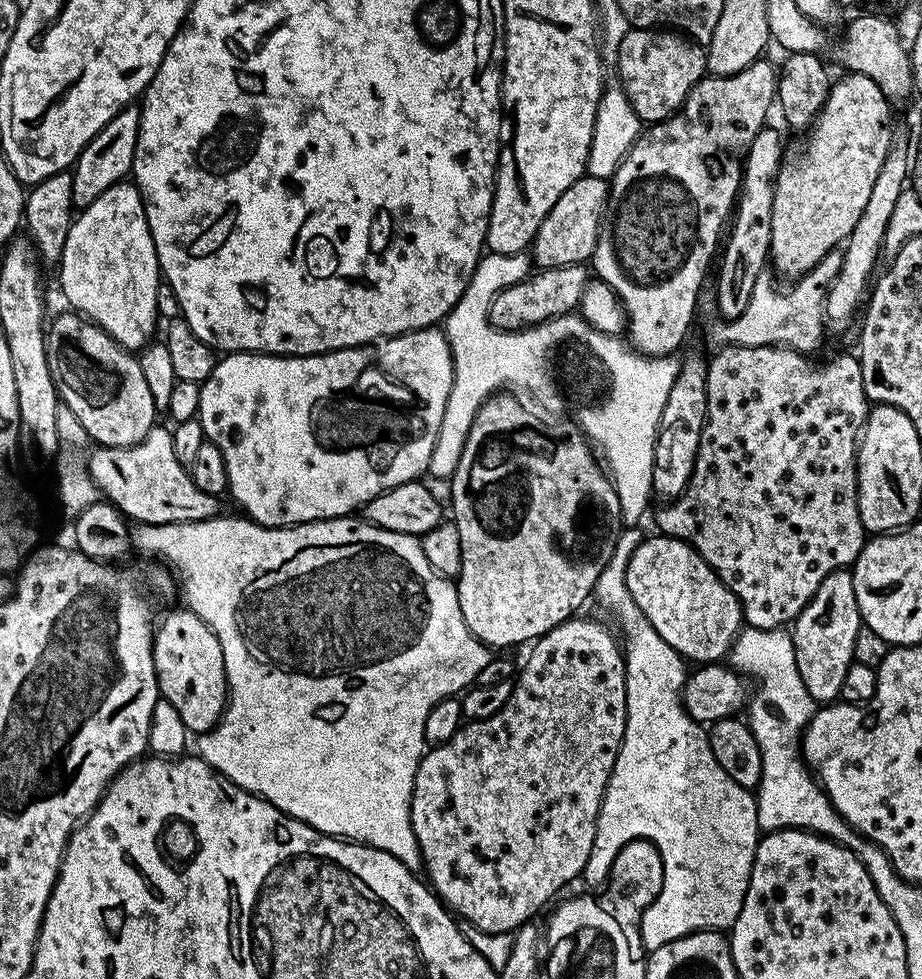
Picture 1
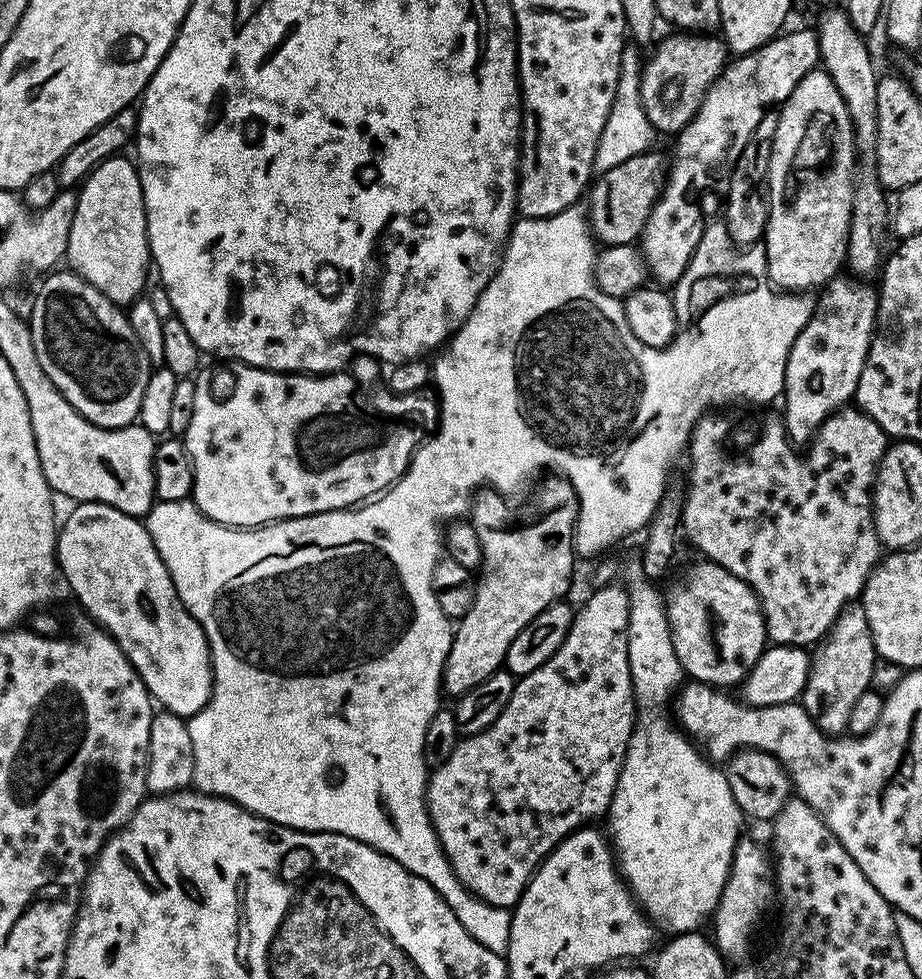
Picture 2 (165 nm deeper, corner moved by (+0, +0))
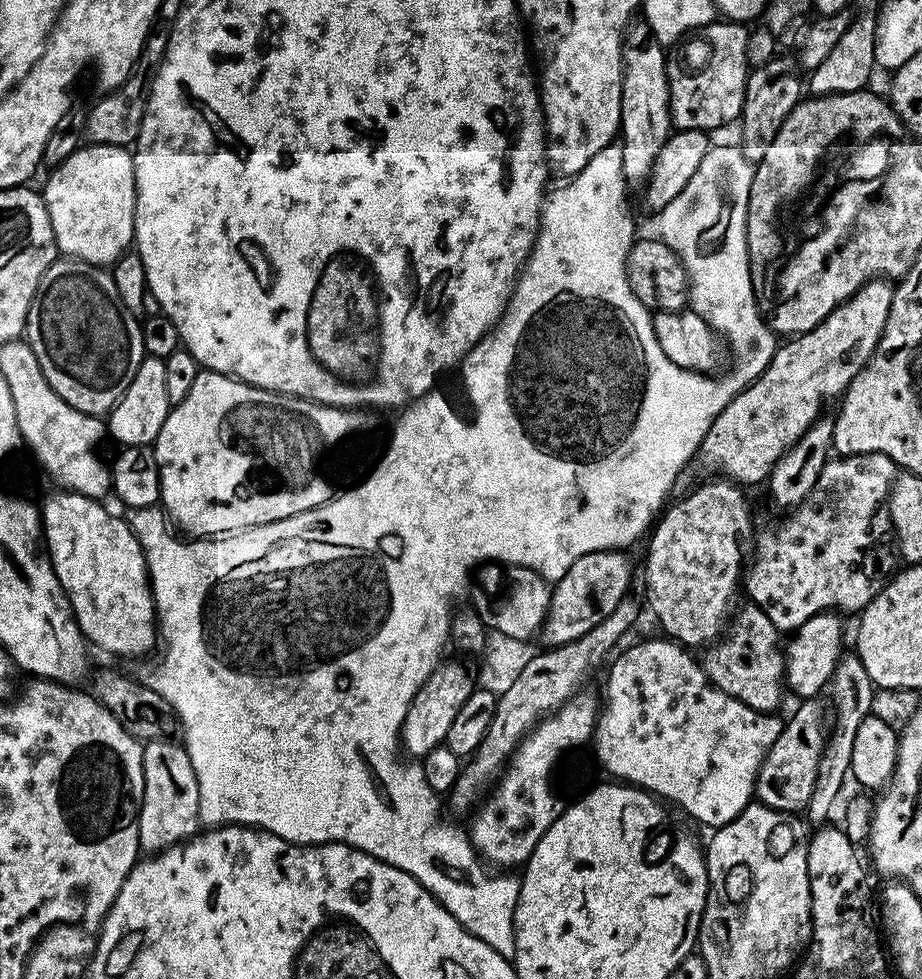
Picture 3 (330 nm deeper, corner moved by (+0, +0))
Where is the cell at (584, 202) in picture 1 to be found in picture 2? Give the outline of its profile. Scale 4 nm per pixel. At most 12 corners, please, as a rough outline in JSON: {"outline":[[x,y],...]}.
{"outline":[[649,150],[595,177],[593,237],[636,244],[664,189]]}

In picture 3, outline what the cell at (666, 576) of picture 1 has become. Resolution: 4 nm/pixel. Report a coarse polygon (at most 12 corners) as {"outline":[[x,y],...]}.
{"outline":[[757,604],[731,617],[702,667],[759,712],[786,692],[782,634]]}

